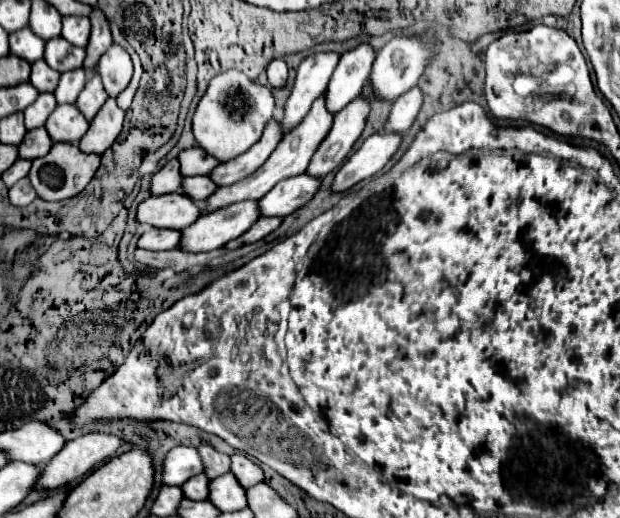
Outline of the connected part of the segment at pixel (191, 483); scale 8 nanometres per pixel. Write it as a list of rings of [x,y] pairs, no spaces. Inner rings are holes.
[[[199,473],[199,475],[191,477],[191,479],[187,479],[181,485],[181,491],[191,501],[205,501],[207,499],[207,485],[209,485],[209,481],[207,481],[205,473]]]

